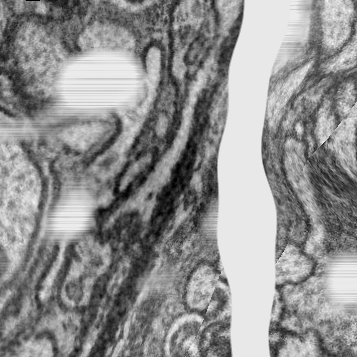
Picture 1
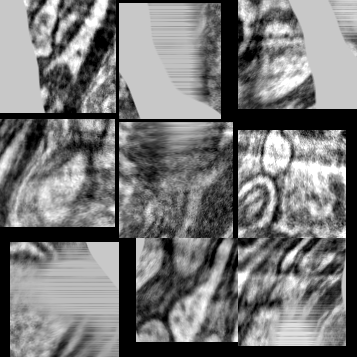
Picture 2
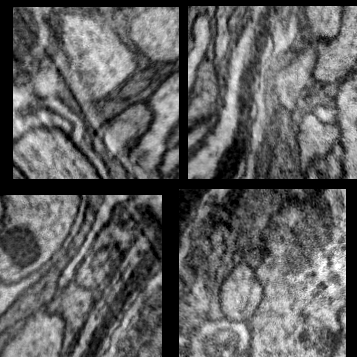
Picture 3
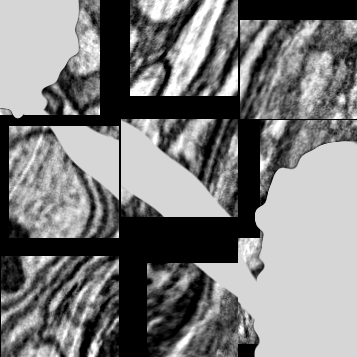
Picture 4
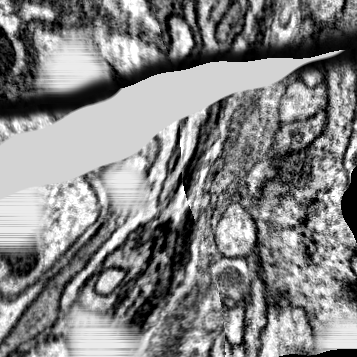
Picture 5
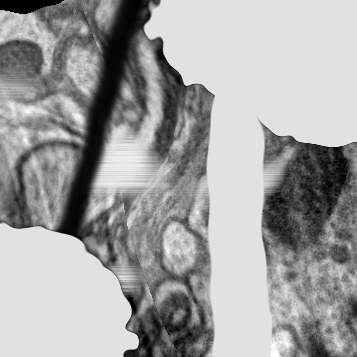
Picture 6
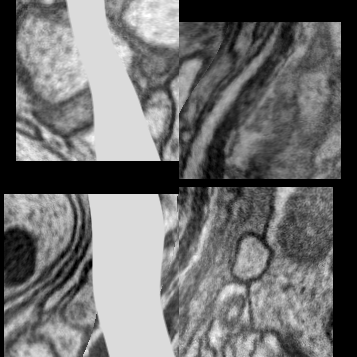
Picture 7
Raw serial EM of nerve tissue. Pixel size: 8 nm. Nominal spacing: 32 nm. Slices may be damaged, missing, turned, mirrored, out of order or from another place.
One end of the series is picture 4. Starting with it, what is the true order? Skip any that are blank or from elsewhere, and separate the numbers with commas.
4, 7, 6, 1, 2, 3, 5

